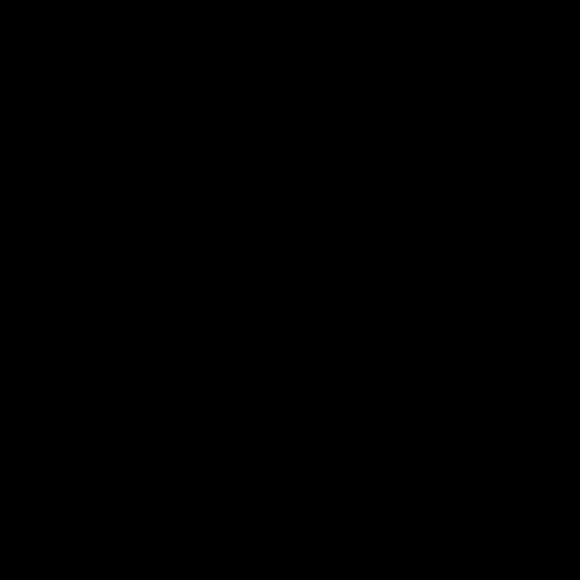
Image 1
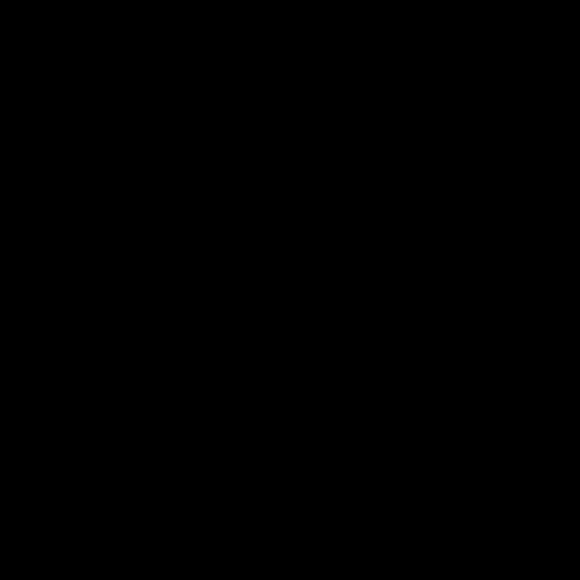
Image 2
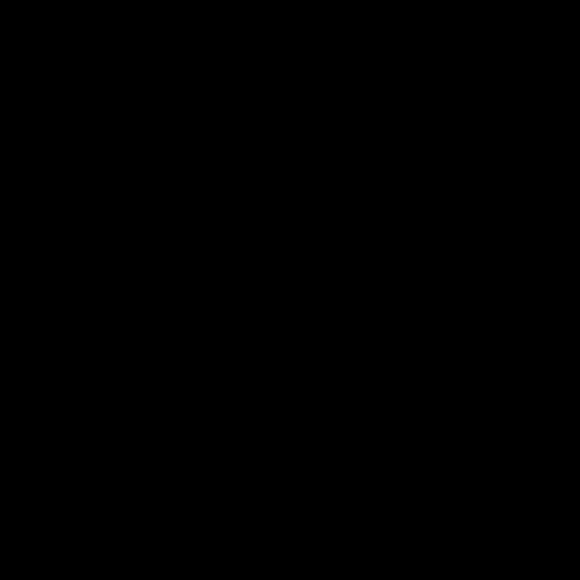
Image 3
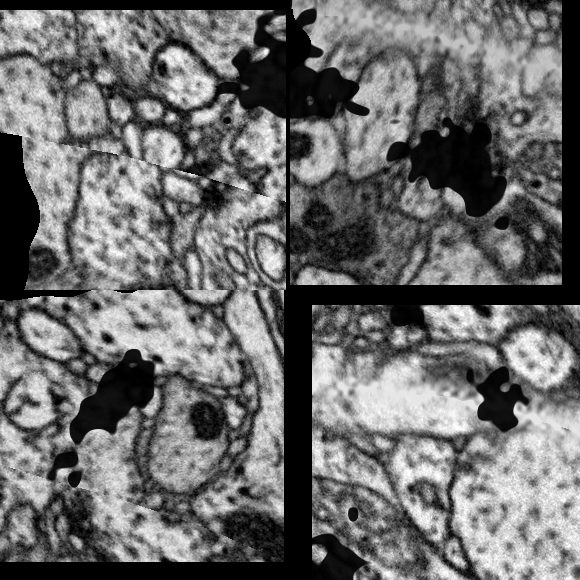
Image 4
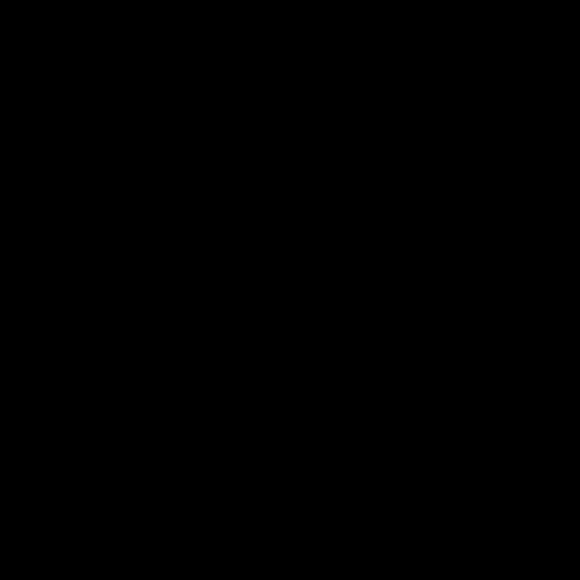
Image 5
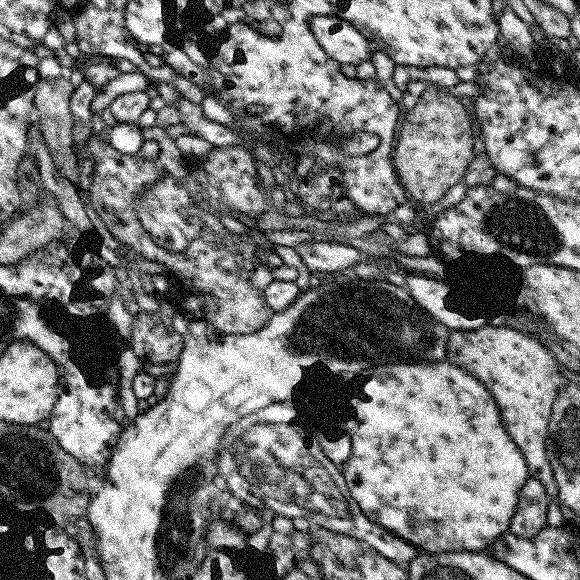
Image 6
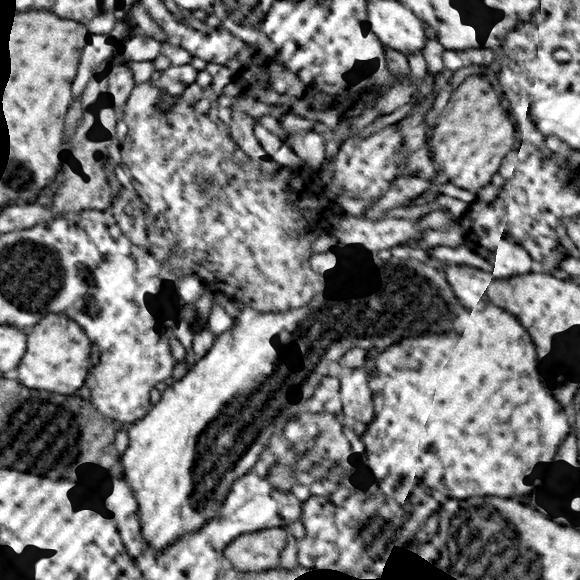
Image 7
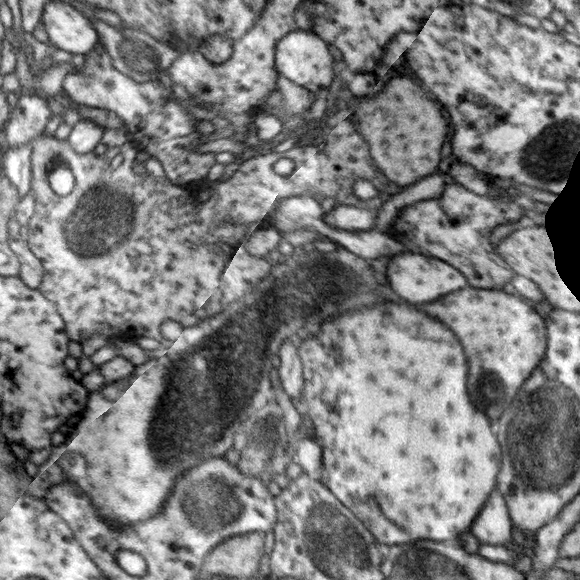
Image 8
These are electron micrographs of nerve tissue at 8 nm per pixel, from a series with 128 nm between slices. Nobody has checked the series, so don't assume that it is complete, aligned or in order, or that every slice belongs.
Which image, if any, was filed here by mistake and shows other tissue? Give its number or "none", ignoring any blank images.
none

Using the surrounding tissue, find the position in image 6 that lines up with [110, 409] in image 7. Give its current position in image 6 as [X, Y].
[79, 440]

